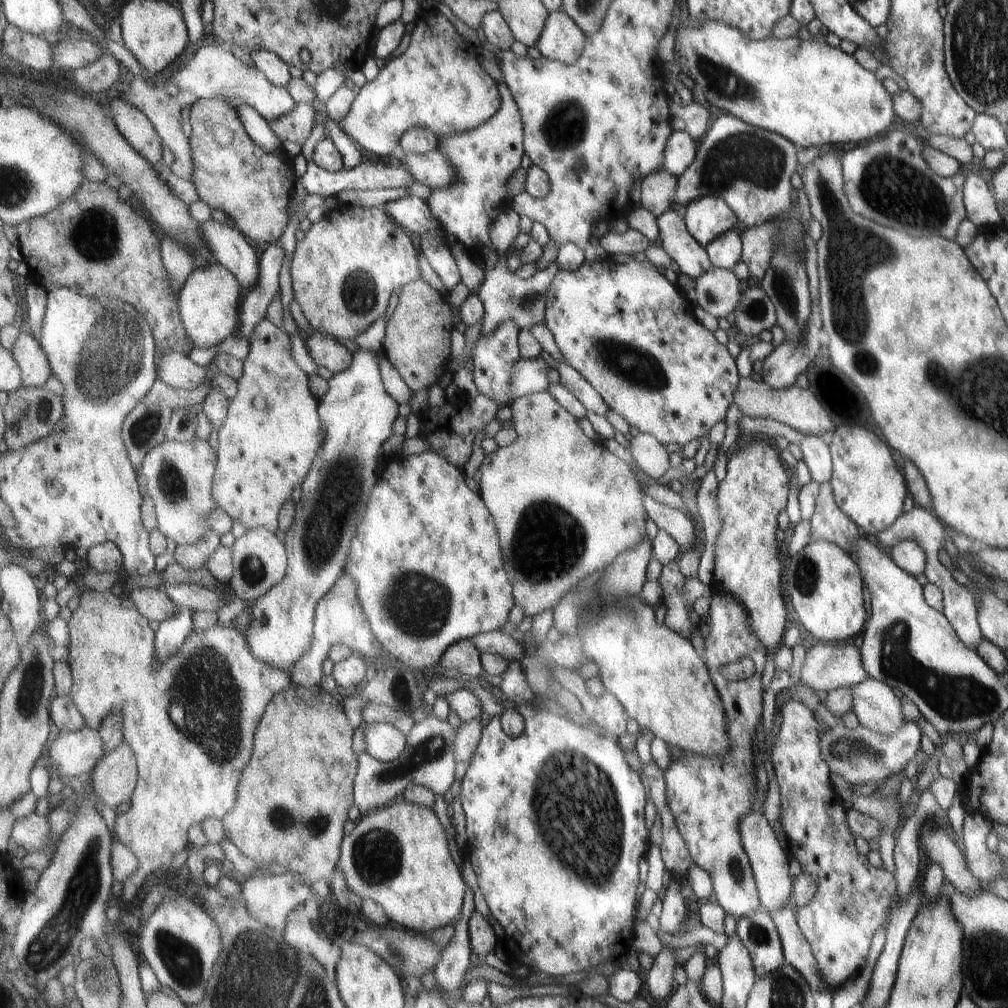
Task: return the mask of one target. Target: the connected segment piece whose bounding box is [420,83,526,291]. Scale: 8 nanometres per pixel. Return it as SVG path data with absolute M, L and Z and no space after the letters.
M499 83L499 91L502 95L502 109L494 118L475 130L439 139L440 152L455 164L455 172L459 176L449 188L433 189L426 200L439 222L439 234L420 236L420 249L423 256L427 256L431 268L451 291L462 284L462 278L448 238L453 236L457 242L465 244L476 257L482 246L493 248L489 228L493 220L508 207L511 197L507 182L515 170L521 168L521 158L526 155L522 111L506 83Z

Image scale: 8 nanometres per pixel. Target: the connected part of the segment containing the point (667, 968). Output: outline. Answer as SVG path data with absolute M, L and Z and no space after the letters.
M665 946L662 954L654 958L650 970L644 973L645 992L648 998L653 1000L667 1000L676 992L677 985L673 972L675 972L675 954L671 948Z

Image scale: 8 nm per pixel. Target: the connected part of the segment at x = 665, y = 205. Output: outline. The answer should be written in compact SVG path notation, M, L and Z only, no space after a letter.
M665 170L645 176L638 188L637 206L649 210L654 216L662 216L675 201L677 180Z

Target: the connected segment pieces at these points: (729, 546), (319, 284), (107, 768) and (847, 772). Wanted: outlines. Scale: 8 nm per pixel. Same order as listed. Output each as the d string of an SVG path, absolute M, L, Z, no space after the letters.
M750 442L727 457L725 476L717 482L715 508L721 530L715 540L713 584L735 596L751 616L751 630L774 651L785 630L786 609L779 584L779 552L776 541L777 514L785 510L788 479L778 451L765 442Z
M340 205L306 232L304 239L296 242L297 252L291 260L294 299L299 304L309 325L317 332L335 339L353 341L355 336L385 316L393 292L421 279L417 248L413 246L406 230L397 225L383 209Z
M124 741L119 748L101 759L89 779L93 792L110 809L129 804L138 784L133 748Z
M907 722L899 726L895 734L870 733L860 725L847 729L843 723L829 728L825 734L820 734L820 750L823 762L827 764L829 773L841 776L851 786L867 784L869 780L879 782L887 777L897 775L910 761L920 748L922 733L918 724Z

